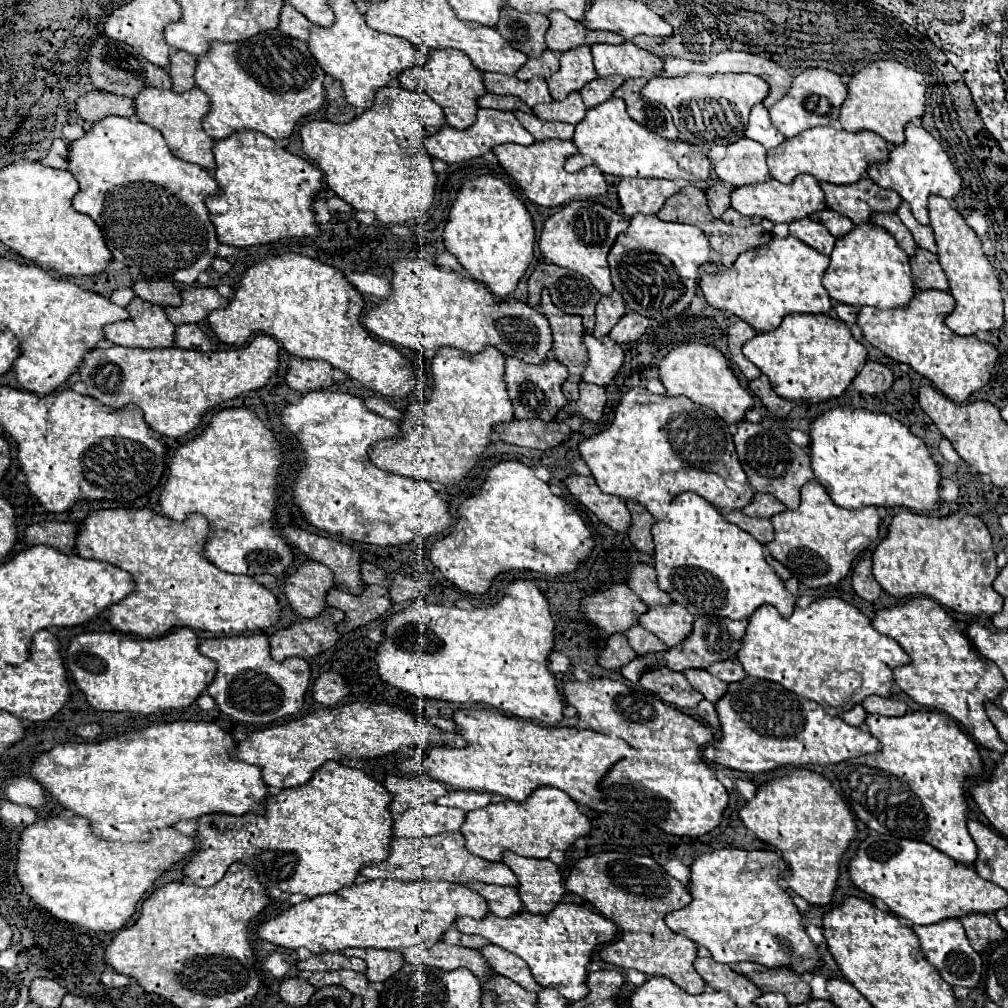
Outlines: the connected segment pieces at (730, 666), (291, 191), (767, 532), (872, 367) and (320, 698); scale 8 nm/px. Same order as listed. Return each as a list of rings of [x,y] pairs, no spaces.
[[[731,659],[721,661],[721,663],[711,663],[707,671],[709,671],[713,677],[717,677],[717,679],[721,679],[721,681],[727,681],[727,683],[745,677],[745,671],[743,671],[741,663],[731,661]]]
[[[235,131],[227,139],[215,141],[213,153],[217,161],[215,181],[221,189],[221,195],[209,195],[205,199],[205,205],[209,207],[209,219],[215,225],[219,243],[233,247],[249,247],[285,237],[303,237],[319,233],[311,211],[313,193],[317,193],[321,187],[321,171],[317,167],[313,167],[303,157],[289,153],[285,147],[279,147],[273,139],[261,135],[259,131]]]
[[[727,511],[727,513],[723,513],[723,517],[731,523],[735,523],[737,527],[741,527],[743,531],[751,533],[759,543],[767,543],[769,539],[773,539],[773,525],[769,519],[747,517],[741,511]]]
[[[867,361],[851,385],[859,393],[877,395],[877,393],[887,391],[893,385],[893,373],[889,371],[889,367],[877,363],[877,361]]]
[[[325,671],[325,673],[321,673],[315,679],[313,691],[311,691],[313,699],[317,703],[321,703],[321,705],[327,705],[327,707],[337,705],[347,693],[349,693],[349,689],[347,689],[343,677],[337,671]]]

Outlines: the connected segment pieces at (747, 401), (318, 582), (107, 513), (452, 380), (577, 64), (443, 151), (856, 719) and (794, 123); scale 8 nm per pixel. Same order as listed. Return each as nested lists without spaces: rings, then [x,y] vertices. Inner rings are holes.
[[[681,343],[673,347],[659,361],[659,379],[669,395],[685,395],[691,401],[713,409],[723,421],[737,423],[745,417],[745,411],[753,405],[753,397],[749,391],[741,389],[737,377],[729,369],[727,357],[711,345],[701,343]]]
[[[303,561],[285,575],[285,599],[299,617],[317,617],[331,587],[333,573],[317,561]]]
[[[147,507],[99,509],[99,511],[89,511],[87,517],[79,523],[73,551],[79,557],[105,561],[131,573],[135,583],[135,593],[129,593],[119,603],[107,607],[107,621],[121,633],[153,639],[165,635],[173,627],[193,627],[217,635],[239,635],[243,631],[271,627],[279,619],[277,597],[271,591],[267,591],[263,585],[259,585],[253,577],[231,575],[209,563],[201,555],[207,533],[209,533],[207,519],[199,513],[191,513],[185,521],[173,521]]]
[[[455,347],[437,349],[431,359],[431,393],[423,403],[409,403],[399,421],[401,437],[377,441],[369,459],[389,473],[419,481],[459,483],[491,441],[491,427],[497,421],[513,419],[511,403],[503,381],[503,355],[495,347],[467,355]]]
[[[581,45],[577,49],[569,49],[561,53],[559,63],[561,63],[559,71],[547,79],[551,97],[555,101],[565,99],[565,95],[569,95],[571,91],[579,91],[585,83],[597,77],[589,45]]]
[[[477,109],[477,119],[467,129],[455,129],[449,125],[443,125],[435,135],[427,135],[423,145],[429,151],[431,157],[441,159],[445,163],[461,163],[471,157],[483,155],[485,151],[491,151],[493,145],[499,143],[519,143],[519,145],[531,145],[535,139],[529,135],[527,129],[521,127],[521,123],[515,119],[511,111],[499,111],[499,109]]]
[[[855,703],[855,707],[851,707],[849,711],[845,711],[841,717],[847,721],[847,723],[851,723],[851,725],[861,725],[863,723],[863,719],[865,719],[865,709],[861,707],[861,703]]]
[[[805,69],[797,77],[793,77],[793,83],[787,89],[787,93],[769,109],[769,119],[785,137],[793,137],[817,125],[837,127],[837,115],[841,103],[845,101],[845,95],[847,85],[843,85],[837,73],[827,69]]]

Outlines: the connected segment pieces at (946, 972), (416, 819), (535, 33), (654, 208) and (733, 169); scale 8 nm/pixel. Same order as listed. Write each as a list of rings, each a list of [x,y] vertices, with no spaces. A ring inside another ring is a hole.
[[[941,919],[939,923],[933,923],[933,925],[913,925],[913,933],[919,939],[925,959],[933,967],[937,967],[937,971],[949,985],[975,987],[979,983],[979,977],[983,971],[983,961],[981,961],[981,955],[969,945],[969,939],[967,939],[959,919]]]
[[[425,803],[421,807],[409,809],[393,819],[395,837],[421,837],[439,835],[445,831],[459,831],[465,819],[465,811],[441,807],[437,803]]]
[[[509,5],[501,9],[501,17],[497,23],[497,31],[507,39],[507,43],[525,55],[537,57],[545,51],[545,31],[549,27],[549,19],[541,13],[521,13]]]
[[[625,177],[617,185],[617,197],[625,217],[635,213],[655,215],[663,203],[675,195],[679,187],[669,179],[645,179],[645,177]]]
[[[741,137],[727,145],[727,155],[717,161],[713,169],[719,179],[729,181],[735,187],[745,183],[761,183],[771,177],[765,163],[765,153],[767,149],[761,143]]]

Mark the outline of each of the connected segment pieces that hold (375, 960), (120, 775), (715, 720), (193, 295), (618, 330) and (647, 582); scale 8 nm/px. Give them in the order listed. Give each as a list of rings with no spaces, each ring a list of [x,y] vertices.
[[[353,947],[353,949],[343,949],[341,953],[347,955],[347,957],[361,957],[367,963],[365,975],[371,983],[389,979],[403,965],[401,963],[401,953],[399,951],[389,951],[389,949]]]
[[[173,721],[149,725],[97,743],[59,743],[53,749],[35,755],[29,769],[31,777],[37,779],[61,803],[61,807],[85,817],[95,835],[101,835],[107,841],[129,843],[145,839],[143,835],[151,829],[197,819],[213,811],[231,815],[243,815],[249,811],[263,813],[261,803],[267,797],[267,785],[261,781],[261,771],[255,765],[229,757],[233,745],[233,737],[215,723]]]
[[[703,699],[697,706],[697,715],[707,722],[711,727],[718,728],[719,718],[717,712],[715,711],[715,706],[713,703]]]
[[[187,287],[179,291],[181,305],[177,307],[165,307],[165,315],[175,323],[199,323],[207,317],[209,311],[221,309],[227,305],[227,299],[223,299],[217,289],[213,287]]]
[[[627,313],[623,315],[617,325],[609,331],[609,337],[617,343],[629,343],[629,341],[637,341],[645,329],[649,327],[649,319],[639,315],[639,313]]]
[[[639,563],[629,571],[627,587],[637,593],[637,597],[645,605],[657,605],[657,603],[671,603],[669,595],[665,595],[657,583],[655,583],[655,571],[647,563]]]

